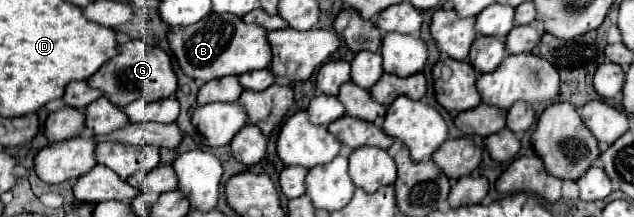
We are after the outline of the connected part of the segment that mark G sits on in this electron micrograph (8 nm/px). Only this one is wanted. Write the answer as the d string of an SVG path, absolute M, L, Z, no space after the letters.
M131 39L119 45L119 53L111 57L95 75L91 75L87 79L87 85L103 91L103 95L107 95L113 105L123 109L137 97L143 97L145 101L159 101L171 97L177 89L177 77L173 73L171 59L163 49L149 47L141 39Z

